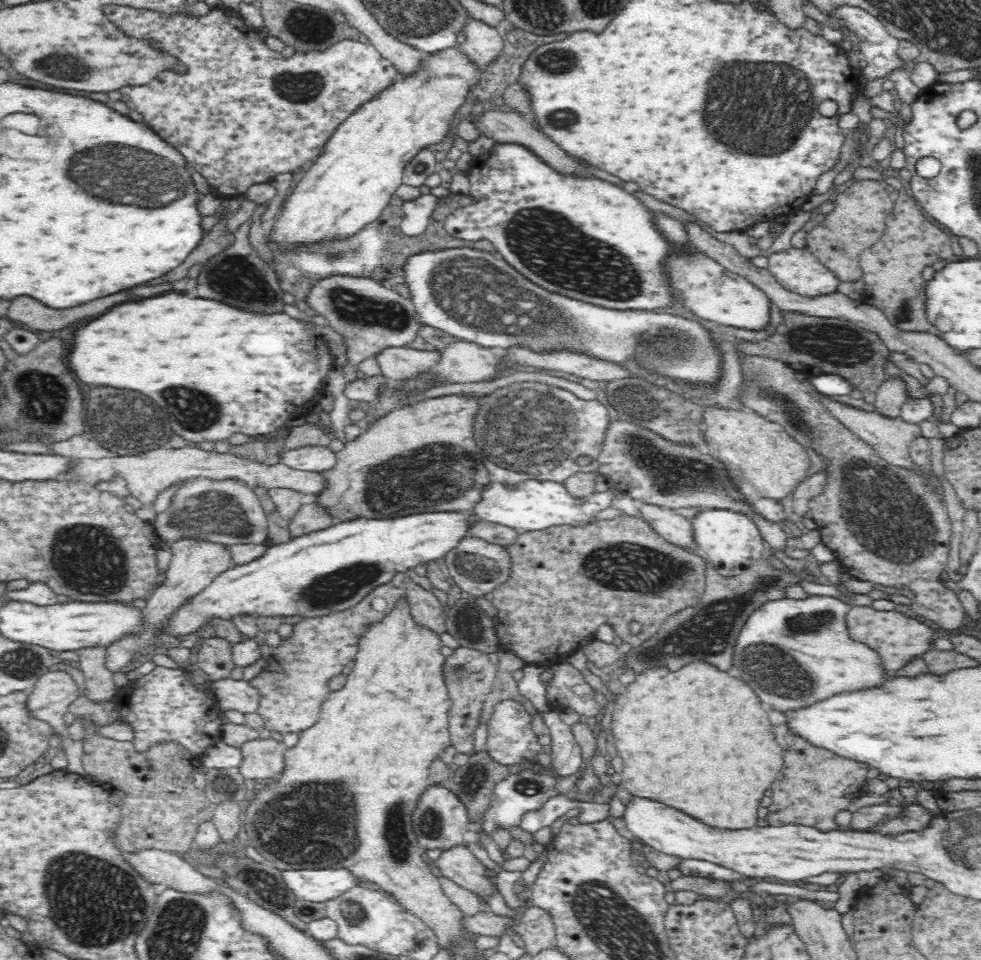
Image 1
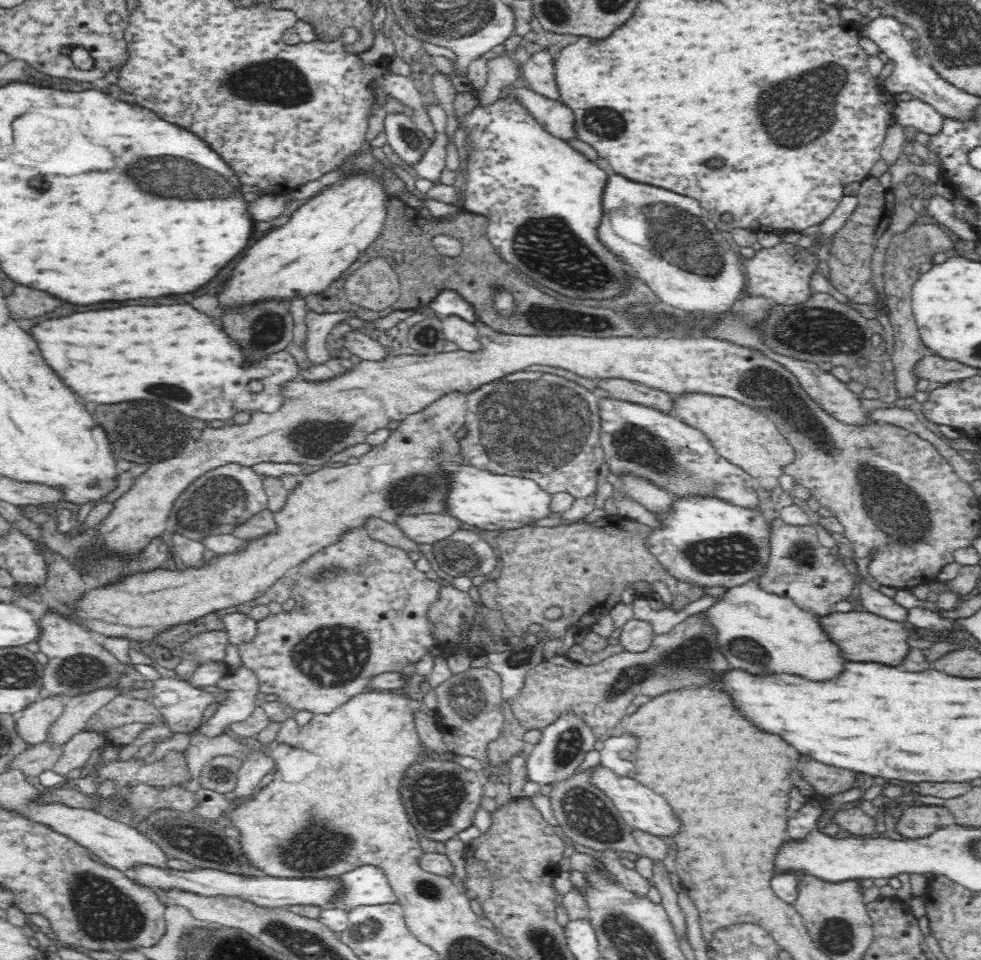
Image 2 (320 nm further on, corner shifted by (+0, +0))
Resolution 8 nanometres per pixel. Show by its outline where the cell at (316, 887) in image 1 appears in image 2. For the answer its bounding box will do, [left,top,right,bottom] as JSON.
[329,866,397,911]

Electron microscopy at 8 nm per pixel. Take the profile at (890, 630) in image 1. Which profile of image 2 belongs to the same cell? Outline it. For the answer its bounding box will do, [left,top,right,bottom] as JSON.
[822,610,910,666]

